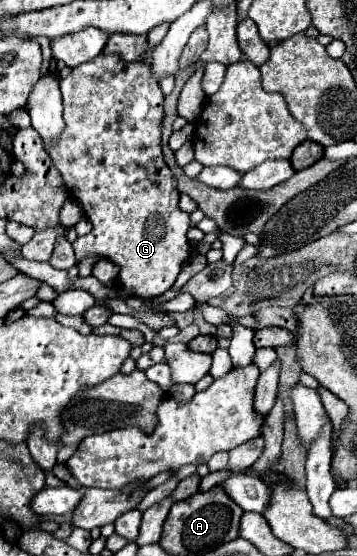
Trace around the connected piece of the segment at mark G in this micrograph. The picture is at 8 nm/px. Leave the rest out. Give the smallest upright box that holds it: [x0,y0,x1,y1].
[46,53,192,299]

